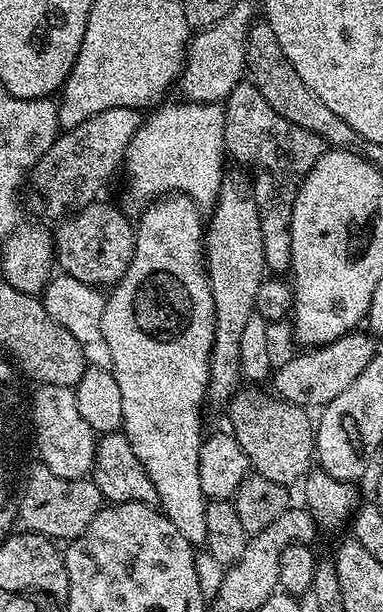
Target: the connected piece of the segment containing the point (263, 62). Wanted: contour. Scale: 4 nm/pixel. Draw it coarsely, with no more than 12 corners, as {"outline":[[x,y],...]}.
{"outline":[[264,20],[247,32],[248,81],[283,120],[330,147],[359,139],[291,68]]}

